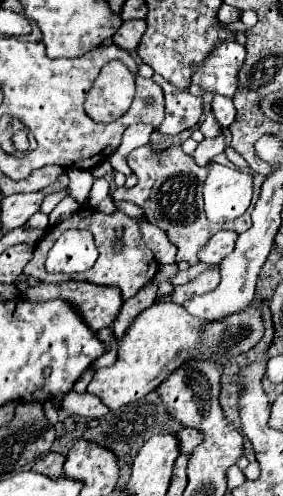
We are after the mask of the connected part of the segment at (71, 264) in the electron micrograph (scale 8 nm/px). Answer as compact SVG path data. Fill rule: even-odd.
M81 229L65 231L51 247L47 257L49 273L81 273L91 269L97 259L93 235Z

